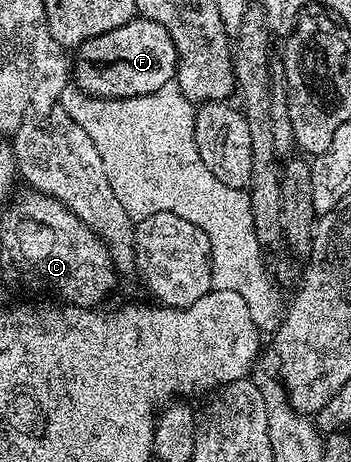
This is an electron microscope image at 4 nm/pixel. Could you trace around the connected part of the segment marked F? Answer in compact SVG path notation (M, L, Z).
M140 17L133 18L127 25L119 25L119 29L111 29L83 41L76 48L75 55L78 63L72 68L72 78L86 96L94 99L134 99L150 95L170 86L177 73L177 50L171 41L171 33L167 33L163 25Z

